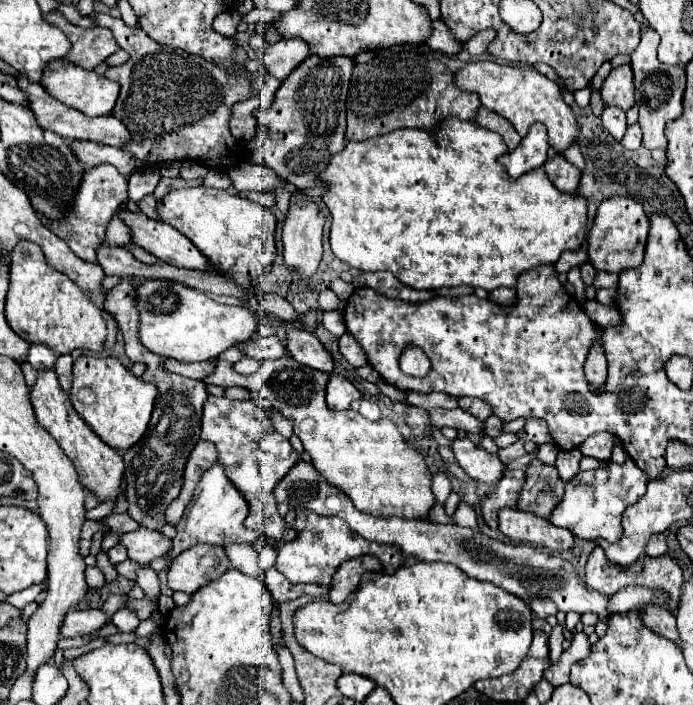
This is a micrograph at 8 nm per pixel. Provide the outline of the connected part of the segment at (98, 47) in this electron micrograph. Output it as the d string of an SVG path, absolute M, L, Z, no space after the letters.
M48 12L44 16L46 20L50 20L50 24L58 24L58 28L62 28L70 38L72 50L66 54L66 60L86 70L94 70L100 62L104 62L110 54L114 54L120 48L108 28L74 26L64 18L62 12Z

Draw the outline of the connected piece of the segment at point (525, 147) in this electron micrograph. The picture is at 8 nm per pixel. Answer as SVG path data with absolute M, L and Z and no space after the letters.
M532 124L530 132L520 140L520 144L512 152L508 152L508 156L502 156L500 162L512 178L518 178L546 162L548 146L550 144L544 124Z

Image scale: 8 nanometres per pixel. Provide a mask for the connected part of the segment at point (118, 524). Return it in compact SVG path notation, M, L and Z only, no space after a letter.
M112 512L104 520L106 520L106 530L116 530L116 532L130 532L142 526L136 520L132 520L128 514L118 514L118 512Z

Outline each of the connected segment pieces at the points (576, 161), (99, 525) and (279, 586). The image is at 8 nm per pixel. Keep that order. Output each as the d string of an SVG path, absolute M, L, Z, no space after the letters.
M570 144L562 154L564 154L566 160L570 160L574 166L578 166L580 170L584 170L584 158L582 158L582 154L580 154L578 144Z
M88 520L84 523L80 536L80 554L82 556L86 557L89 555L93 534L100 532L100 530L104 530L104 522L102 520Z
M276 568L266 570L266 586L276 602L296 600L300 596L312 596L324 600L328 596L328 588L322 588L318 584L290 584L286 576L282 576Z

